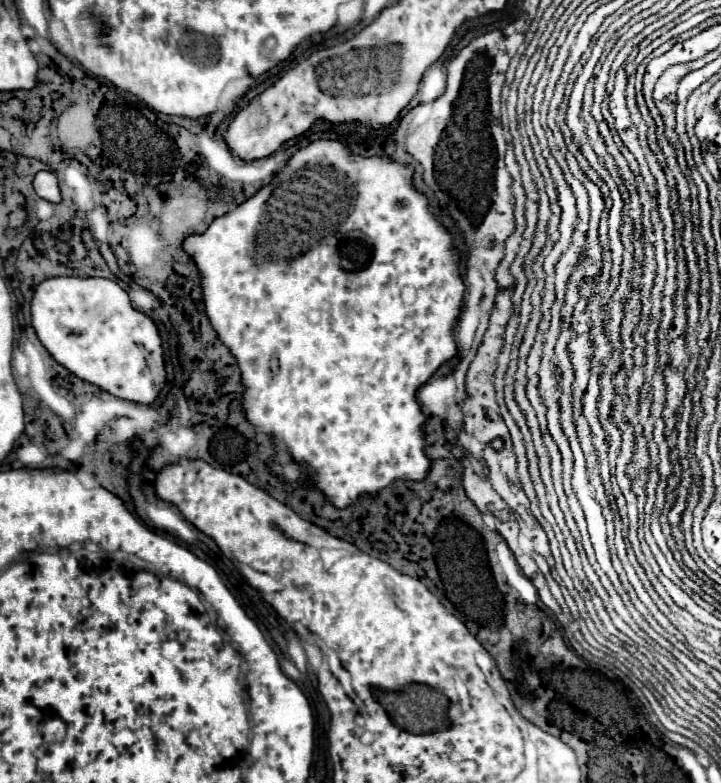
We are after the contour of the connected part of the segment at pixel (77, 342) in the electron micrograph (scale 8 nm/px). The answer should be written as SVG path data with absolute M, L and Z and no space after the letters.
M48 278L44 280L32 298L32 326L58 364L68 368L78 378L110 392L116 398L124 398L138 404L152 404L166 386L162 336L152 318L132 308L128 294L112 280L106 278Z

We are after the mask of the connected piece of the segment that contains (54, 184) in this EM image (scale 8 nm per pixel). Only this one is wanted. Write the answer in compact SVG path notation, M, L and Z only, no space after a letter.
M38 172L34 178L34 190L40 198L48 200L48 202L60 202L60 186L58 186L58 178L54 172Z

